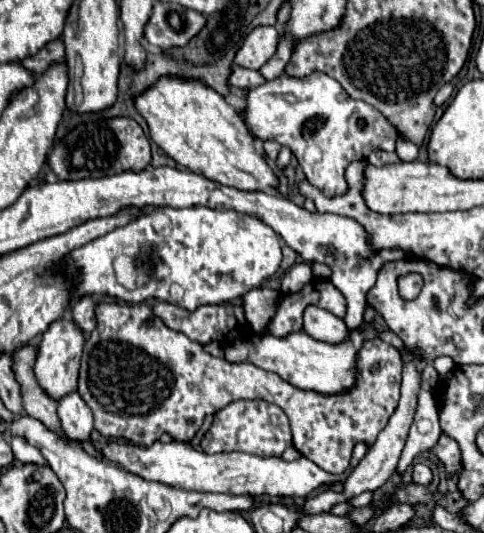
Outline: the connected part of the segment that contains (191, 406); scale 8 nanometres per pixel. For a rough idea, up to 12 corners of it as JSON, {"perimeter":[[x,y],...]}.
{"perimeter":[[97,304],[79,394],[103,438],[189,442],[241,398],[341,474],[399,402],[401,354],[345,394],[231,364],[147,304]]}

